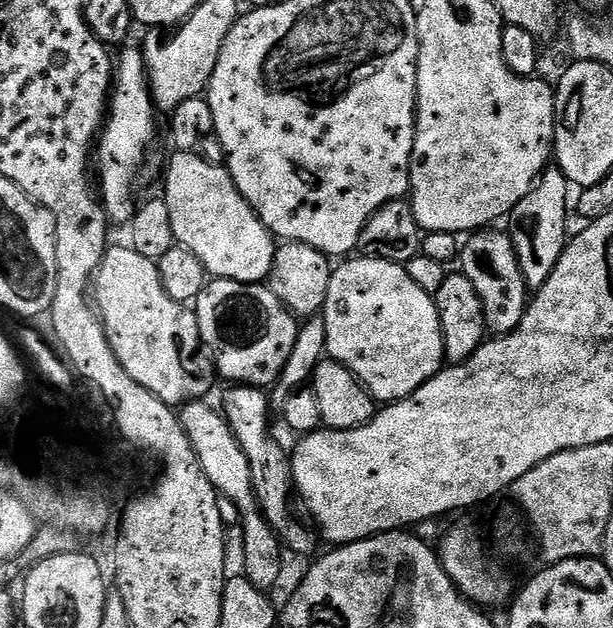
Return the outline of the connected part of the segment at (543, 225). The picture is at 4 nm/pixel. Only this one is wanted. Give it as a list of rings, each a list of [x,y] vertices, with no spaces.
[[[544,173],[540,175],[539,182],[532,187],[529,193],[509,216],[509,234],[515,242],[515,251],[518,253],[519,264],[528,288],[532,292],[539,291],[549,281],[557,261],[561,261],[561,253],[569,242],[567,235],[567,198],[573,195],[572,184],[561,173]]]

